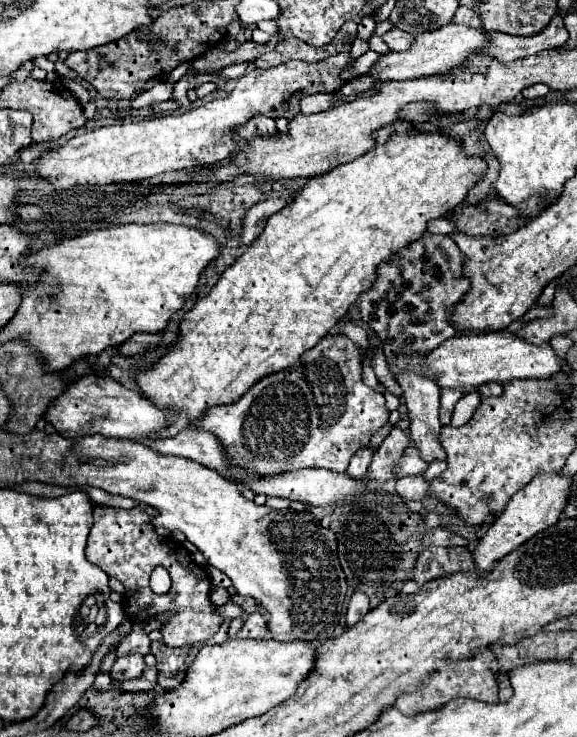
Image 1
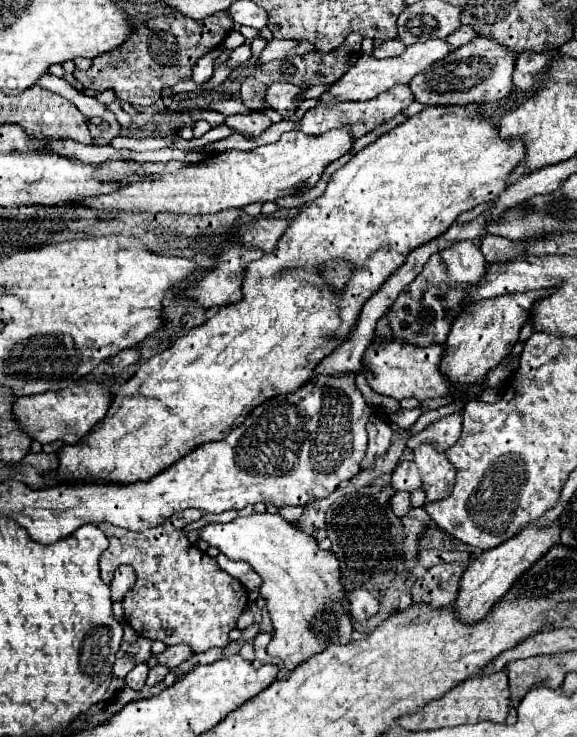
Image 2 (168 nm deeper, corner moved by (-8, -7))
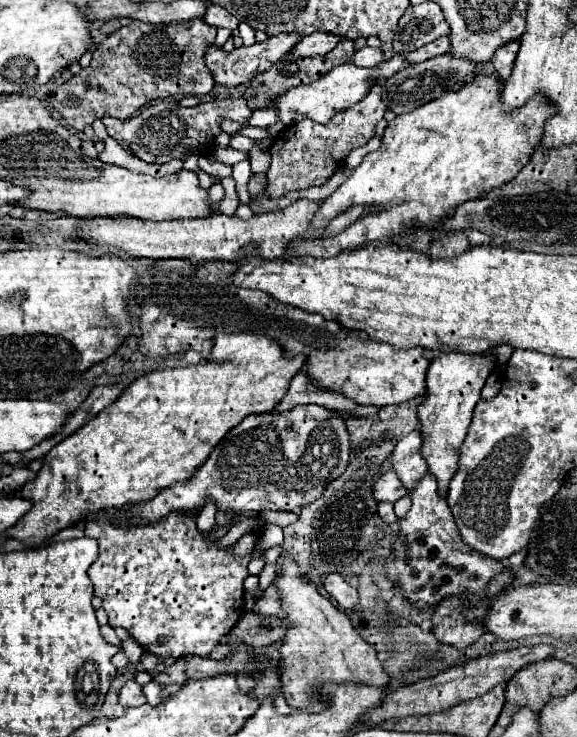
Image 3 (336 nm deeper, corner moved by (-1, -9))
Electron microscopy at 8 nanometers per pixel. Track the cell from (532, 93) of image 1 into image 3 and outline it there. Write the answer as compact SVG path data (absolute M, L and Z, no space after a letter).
M510 42L510 46L502 46L502 50L494 52L492 66L494 66L496 74L502 80L508 80L510 78L512 66L514 66L514 60L516 60L516 54L518 54L518 48L520 48L520 42Z

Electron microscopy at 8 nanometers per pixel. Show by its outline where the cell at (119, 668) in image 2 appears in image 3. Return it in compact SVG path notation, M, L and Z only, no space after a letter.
M128 638L128 640L122 644L122 650L124 650L124 654L128 656L128 660L130 660L130 666L136 666L136 664L140 662L142 654L144 654L142 646L140 646L136 640L132 640L132 638Z

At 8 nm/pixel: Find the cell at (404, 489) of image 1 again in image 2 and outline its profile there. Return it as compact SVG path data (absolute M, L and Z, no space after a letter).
M395 492L395 496L391 498L391 508L397 516L405 516L411 510L411 502L409 502L409 494L407 492Z

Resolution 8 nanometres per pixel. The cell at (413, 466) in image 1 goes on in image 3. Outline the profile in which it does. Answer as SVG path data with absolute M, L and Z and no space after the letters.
M394 470L384 472L378 478L378 482L374 484L374 498L376 498L376 502L382 502L382 500L396 502L398 498L402 498L406 494L408 494L408 490L402 486L402 480L398 478L398 474Z

